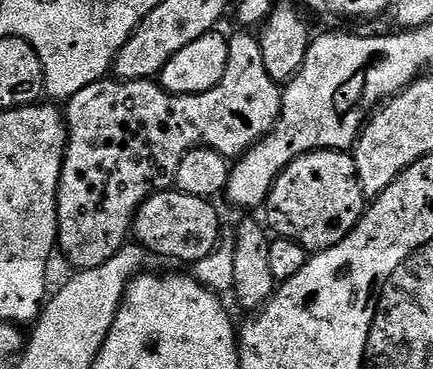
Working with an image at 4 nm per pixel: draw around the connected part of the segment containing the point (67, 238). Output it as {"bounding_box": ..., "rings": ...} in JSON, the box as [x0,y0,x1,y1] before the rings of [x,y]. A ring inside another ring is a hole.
{"bounding_box":[57,30,282,270],"rings":[[[241,30],[238,36],[230,35],[228,41],[229,57],[227,58],[227,66],[225,67],[223,78],[219,78],[217,85],[206,92],[200,92],[194,96],[176,97],[172,92],[166,92],[156,79],[123,80],[106,78],[104,80],[97,80],[94,84],[83,86],[83,90],[79,90],[79,94],[75,94],[64,105],[63,115],[67,129],[67,143],[65,146],[65,161],[61,167],[61,181],[57,191],[57,242],[60,255],[62,252],[74,264],[74,269],[80,270],[103,266],[103,262],[115,258],[117,251],[130,239],[137,207],[151,194],[168,192],[176,185],[179,166],[183,162],[185,155],[192,148],[214,148],[220,156],[236,158],[241,156],[248,148],[252,148],[254,144],[258,144],[262,138],[269,135],[270,130],[277,124],[277,120],[281,116],[282,89],[279,87],[278,81],[273,80],[271,74],[267,74],[267,66],[263,62],[263,50],[261,49],[260,39],[248,31]]]}

